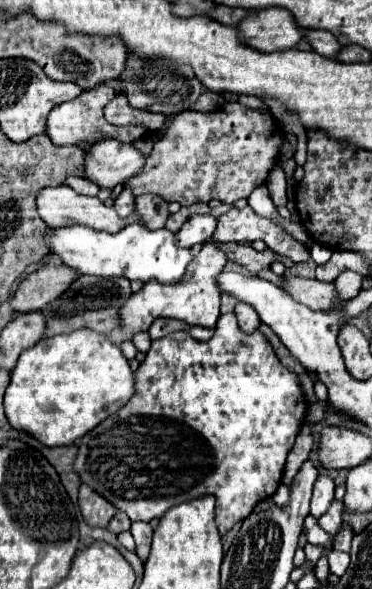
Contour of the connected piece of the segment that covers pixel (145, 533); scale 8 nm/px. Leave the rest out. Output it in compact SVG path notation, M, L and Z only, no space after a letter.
M132 523L130 533L134 535L136 541L136 555L146 561L148 553L150 553L150 543L152 543L152 527L148 523Z

